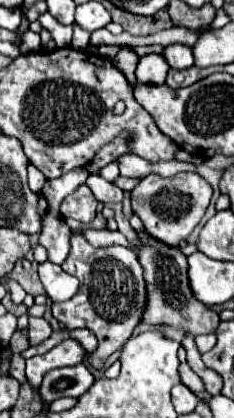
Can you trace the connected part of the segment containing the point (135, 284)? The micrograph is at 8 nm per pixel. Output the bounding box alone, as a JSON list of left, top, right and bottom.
[53,231,145,367]

